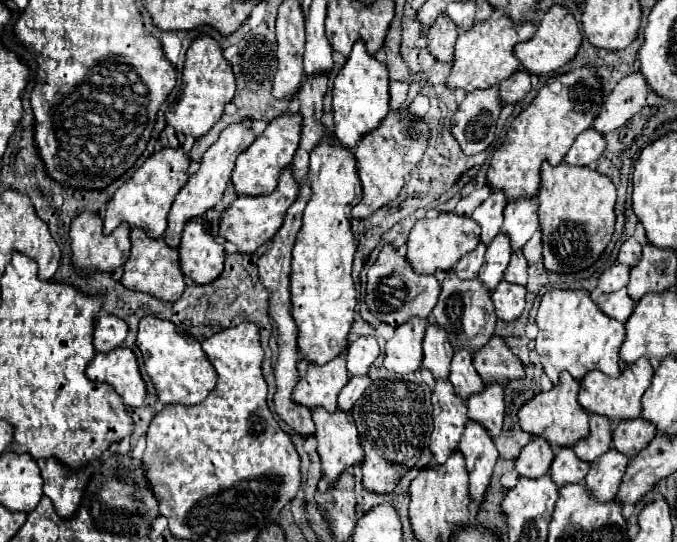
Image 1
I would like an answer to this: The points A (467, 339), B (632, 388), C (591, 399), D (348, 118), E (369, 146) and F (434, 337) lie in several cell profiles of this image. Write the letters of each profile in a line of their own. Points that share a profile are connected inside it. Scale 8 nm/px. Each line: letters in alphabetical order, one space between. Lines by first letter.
A
B C
D
E
F

